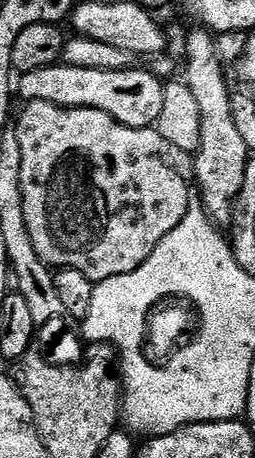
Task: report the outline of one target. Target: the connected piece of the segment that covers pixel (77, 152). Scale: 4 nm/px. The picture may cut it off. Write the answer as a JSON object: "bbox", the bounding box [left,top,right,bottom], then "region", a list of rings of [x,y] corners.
{"bbox":[17,102,193,283],"region":[[[29,102],[22,108],[24,110],[20,112],[17,123],[21,142],[21,192],[25,204],[25,224],[28,225],[37,256],[50,268],[85,272],[85,276],[89,276],[89,280],[94,283],[104,282],[113,276],[125,276],[125,272],[141,268],[141,264],[149,260],[153,248],[157,248],[157,244],[161,244],[161,240],[165,240],[165,236],[169,236],[169,232],[173,232],[181,220],[185,220],[187,211],[193,205],[193,190],[189,182],[187,187],[186,180],[163,159],[165,143],[158,129],[129,128],[113,120],[113,116],[93,108],[65,108],[48,102]]]}

